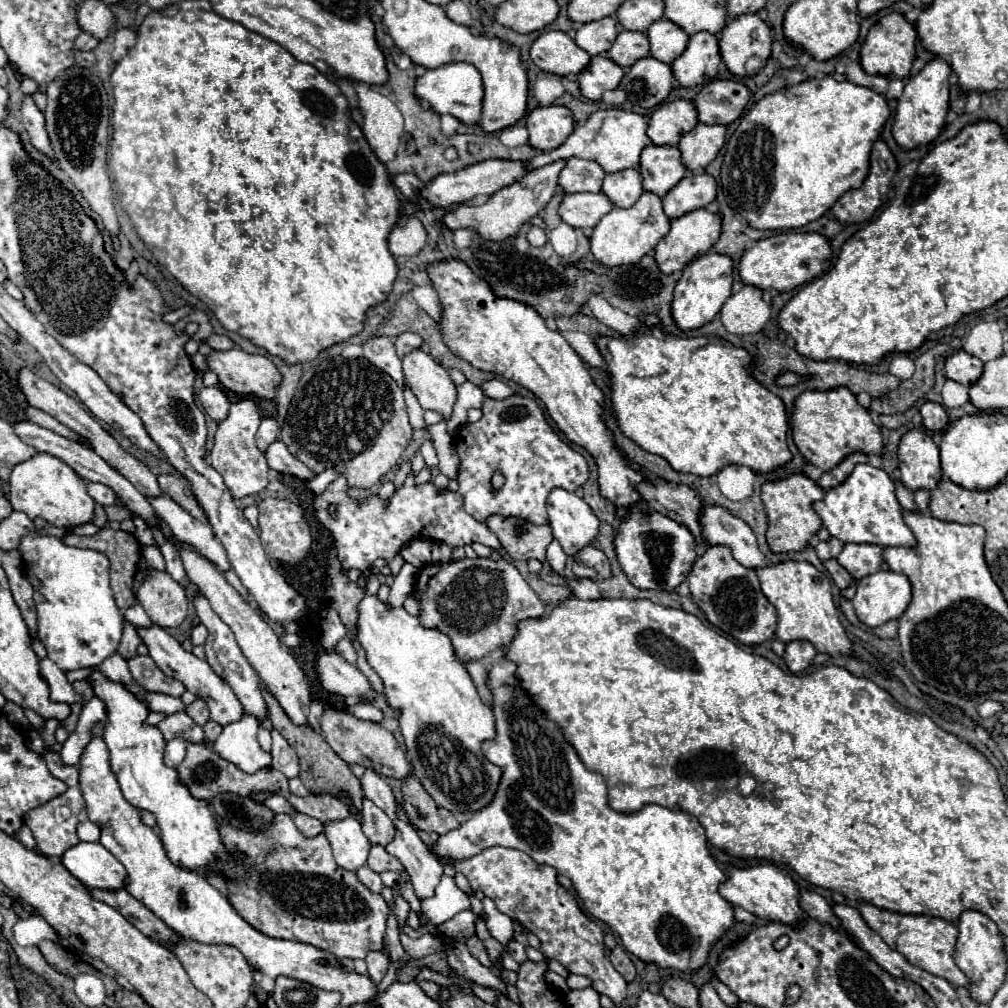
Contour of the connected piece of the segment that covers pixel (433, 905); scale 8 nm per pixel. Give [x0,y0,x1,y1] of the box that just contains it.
[418,876,470,926]

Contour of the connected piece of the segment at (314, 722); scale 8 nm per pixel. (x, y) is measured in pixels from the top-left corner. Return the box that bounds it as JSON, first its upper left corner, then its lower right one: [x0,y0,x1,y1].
[308,700,324,732]

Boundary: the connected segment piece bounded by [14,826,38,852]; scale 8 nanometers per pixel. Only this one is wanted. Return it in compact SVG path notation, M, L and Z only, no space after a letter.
M22 826L22 828L20 828L16 834L14 834L14 838L16 838L18 842L22 842L22 844L24 844L28 850L36 850L36 852L38 852L32 832L28 832L28 826Z

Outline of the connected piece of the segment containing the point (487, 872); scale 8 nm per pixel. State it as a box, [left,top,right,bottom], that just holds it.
[456,846,626,1002]

